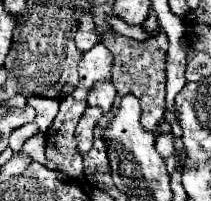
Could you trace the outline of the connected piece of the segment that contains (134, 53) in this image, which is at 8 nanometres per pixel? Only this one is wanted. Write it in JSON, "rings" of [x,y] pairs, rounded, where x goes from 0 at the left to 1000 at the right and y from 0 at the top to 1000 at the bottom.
{"rings":[[[758,139],[749,169],[730,169],[701,199],[626,199],[597,179],[569,179],[550,159],[483,169],[483,219],[540,269],[540,328],[531,328],[531,418],[550,428],[550,507],[531,527],[531,567],[559,547],[569,488],[597,468],[635,468],[664,498],[673,527],[673,627],[682,647],[739,647],[749,597],[777,577],[777,428],[787,428],[787,249],[796,249],[796,189],[787,159]]]}

